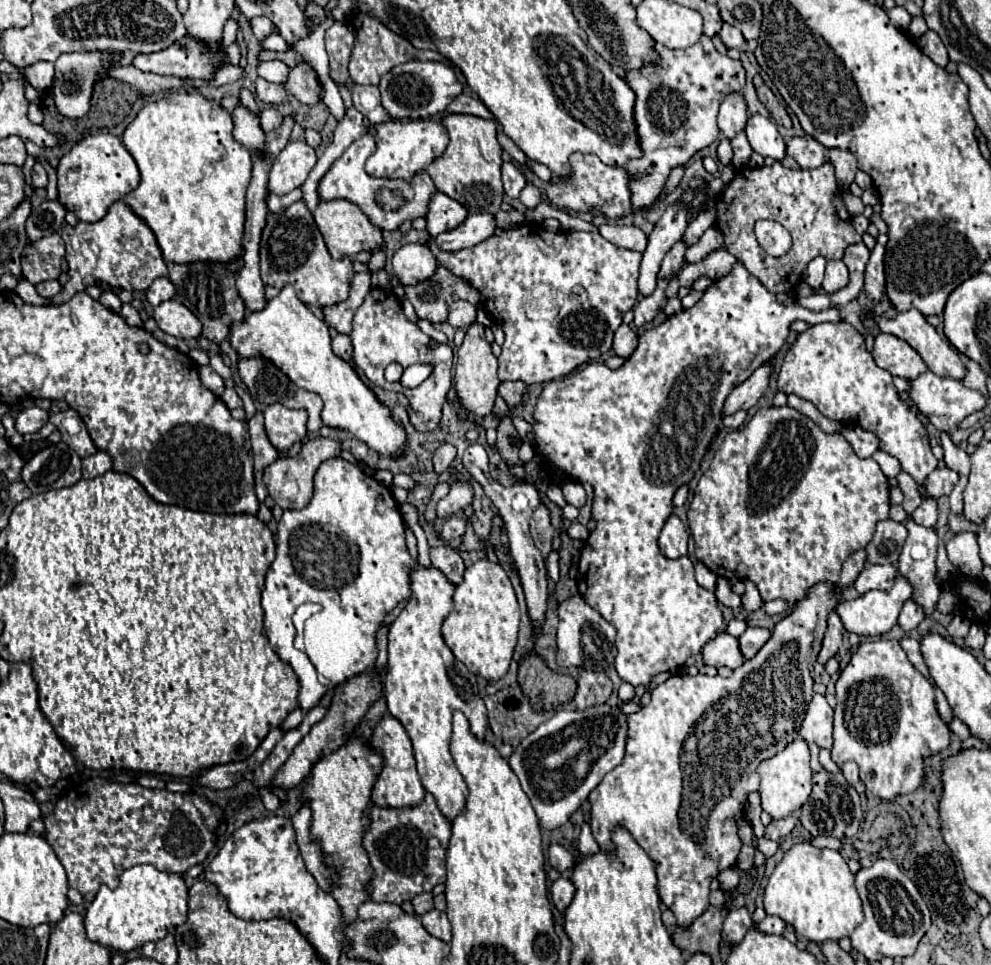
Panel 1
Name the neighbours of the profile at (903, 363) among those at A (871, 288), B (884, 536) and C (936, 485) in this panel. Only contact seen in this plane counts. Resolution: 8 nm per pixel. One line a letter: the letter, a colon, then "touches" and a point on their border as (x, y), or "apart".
A: apart
B: apart
C: apart

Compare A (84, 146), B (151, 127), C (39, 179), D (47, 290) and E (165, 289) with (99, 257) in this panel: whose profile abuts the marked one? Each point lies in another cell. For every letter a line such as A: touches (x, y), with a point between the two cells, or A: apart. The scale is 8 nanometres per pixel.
A: touches (103, 216)
B: touches (148, 226)
C: apart
D: touches (57, 294)
E: touches (154, 279)

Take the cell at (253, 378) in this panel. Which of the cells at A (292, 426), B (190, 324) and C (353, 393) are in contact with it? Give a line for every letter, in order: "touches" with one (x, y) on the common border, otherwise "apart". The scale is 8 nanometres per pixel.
A: touches (294, 408)
B: apart
C: touches (291, 380)

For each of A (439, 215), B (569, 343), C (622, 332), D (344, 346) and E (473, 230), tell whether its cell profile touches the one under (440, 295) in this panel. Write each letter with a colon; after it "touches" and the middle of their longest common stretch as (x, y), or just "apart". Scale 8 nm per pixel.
A: apart
B: touches (462, 278)
C: apart
D: apart
E: apart

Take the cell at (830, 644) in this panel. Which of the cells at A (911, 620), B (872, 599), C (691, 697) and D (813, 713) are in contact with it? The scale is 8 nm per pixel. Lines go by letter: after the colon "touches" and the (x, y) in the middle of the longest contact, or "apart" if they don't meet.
A: apart
B: touches (840, 620)
C: touches (824, 635)
D: apart

